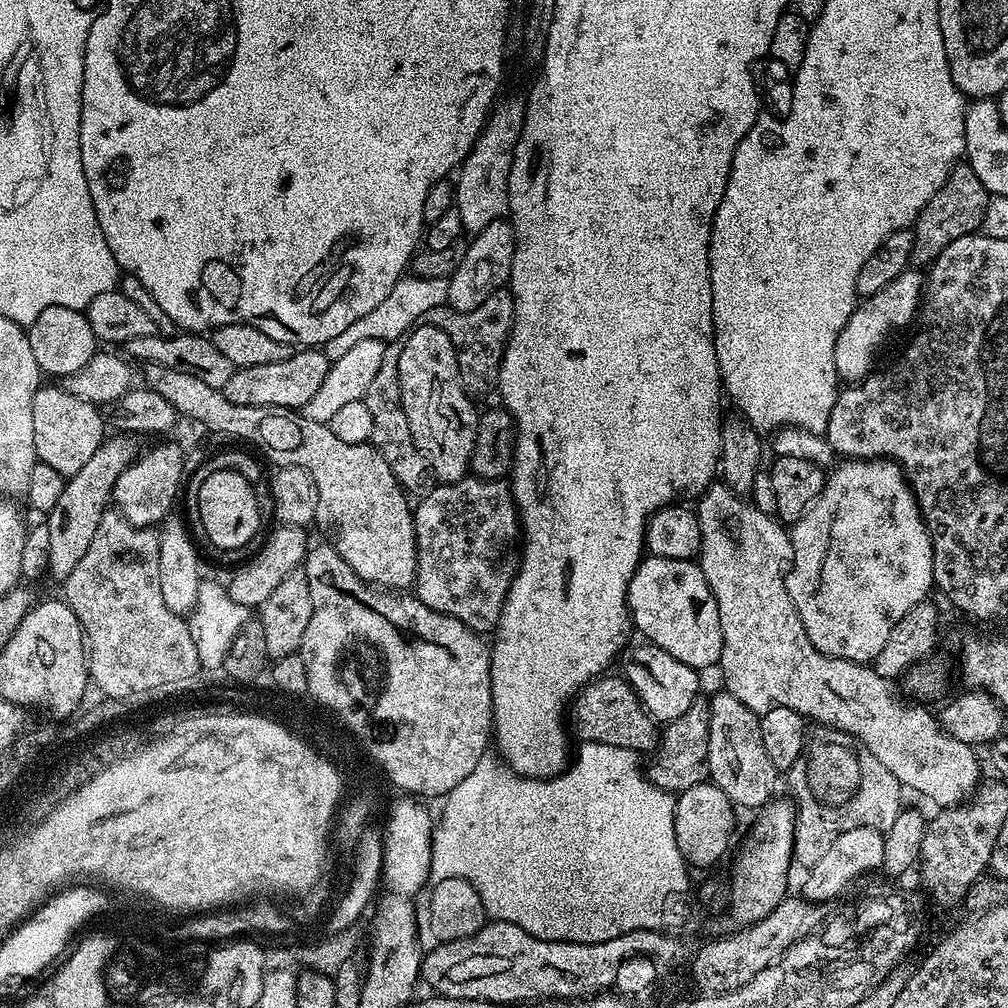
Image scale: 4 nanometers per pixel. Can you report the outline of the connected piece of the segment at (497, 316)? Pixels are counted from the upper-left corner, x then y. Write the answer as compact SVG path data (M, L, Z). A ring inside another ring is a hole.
M501 290L486 298L482 306L478 306L469 312L457 312L451 305L445 304L436 308L430 308L422 314L419 323L430 324L440 328L450 338L452 345L456 347L456 357L460 367L460 385L464 387L464 393L472 397L473 401L480 402L483 396L488 396L497 391L496 383L500 373L500 363L504 357L504 348L508 344L508 335L514 322L514 302L512 293L508 290Z

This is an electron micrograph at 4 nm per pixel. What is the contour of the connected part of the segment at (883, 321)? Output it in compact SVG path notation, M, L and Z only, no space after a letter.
M909 270L894 278L894 282L890 282L890 286L886 286L878 294L861 299L857 303L850 322L846 322L835 346L836 374L841 381L859 382L877 367L876 355L879 354L880 347L899 328L906 327L908 323L911 325L917 319L925 292L925 277L919 271Z

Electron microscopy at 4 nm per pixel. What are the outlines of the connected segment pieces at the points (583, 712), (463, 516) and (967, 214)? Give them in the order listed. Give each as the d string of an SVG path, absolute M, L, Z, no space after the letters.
M621 675L597 677L579 692L570 704L570 724L580 740L632 749L638 754L653 753L660 742L661 729L643 708L639 696Z
M471 474L453 484L437 483L414 508L416 583L414 595L430 610L458 618L470 630L488 634L502 614L506 594L520 566L522 529L512 489L504 480L482 480Z
M961 162L948 175L948 181L926 202L926 206L916 218L914 231L916 234L916 249L912 251L912 264L917 269L924 270L931 265L937 256L954 242L954 238L971 236L980 232L980 223L986 214L989 192L978 182L978 174L967 162Z

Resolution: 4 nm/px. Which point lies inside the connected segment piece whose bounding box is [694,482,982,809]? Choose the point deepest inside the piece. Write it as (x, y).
(767, 661)

